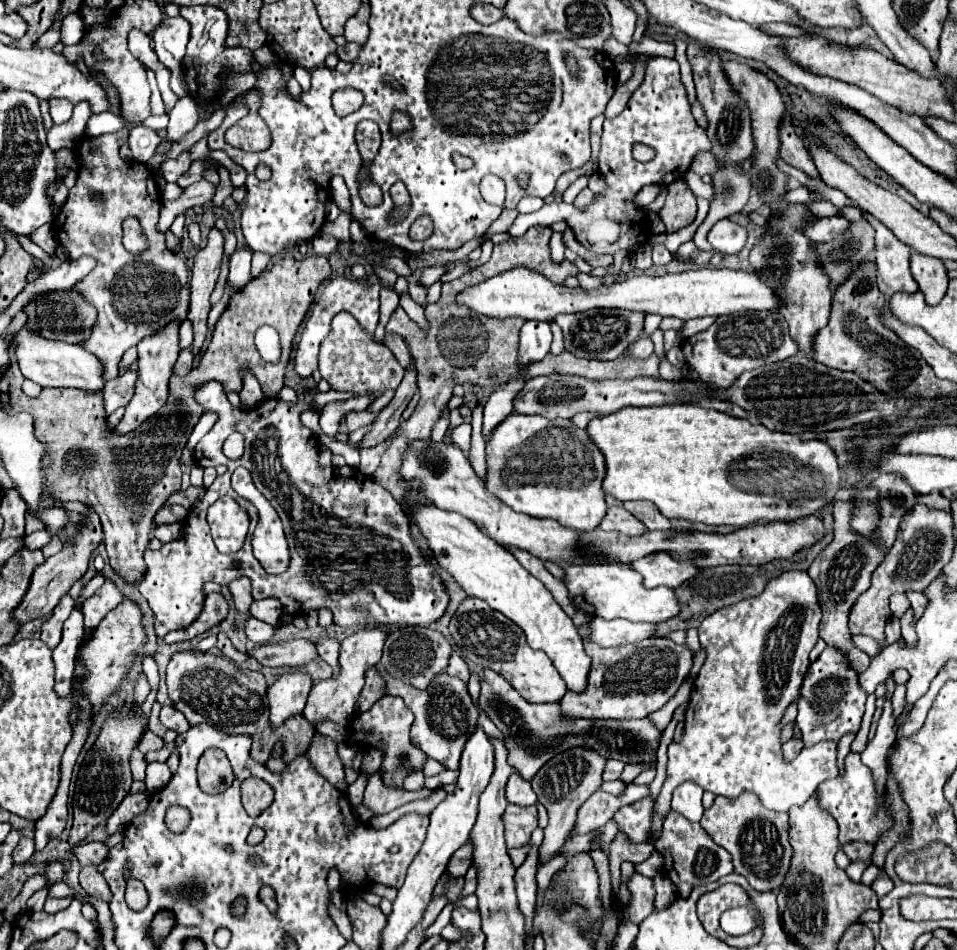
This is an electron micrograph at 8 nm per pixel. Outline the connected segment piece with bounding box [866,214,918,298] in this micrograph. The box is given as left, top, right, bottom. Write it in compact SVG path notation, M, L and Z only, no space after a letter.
M866 214L868 222L876 230L876 264L878 264L878 288L886 298L898 290L916 292L918 284L910 272L910 248L900 242L884 224Z

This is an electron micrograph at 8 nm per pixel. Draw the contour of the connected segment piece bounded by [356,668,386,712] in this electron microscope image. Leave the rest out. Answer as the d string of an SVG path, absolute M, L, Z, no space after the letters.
M370 668L366 672L366 684L360 692L360 698L358 698L358 704L356 704L356 710L358 712L364 712L368 708L372 708L372 704L376 700L380 700L380 696L384 696L384 678L380 676L380 672L376 668Z

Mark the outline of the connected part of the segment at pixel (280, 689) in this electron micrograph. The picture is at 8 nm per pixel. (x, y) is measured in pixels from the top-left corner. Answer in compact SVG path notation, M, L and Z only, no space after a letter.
M302 672L284 674L268 688L268 702L270 702L270 724L278 728L290 716L302 714L306 706L308 692L312 688L310 676Z

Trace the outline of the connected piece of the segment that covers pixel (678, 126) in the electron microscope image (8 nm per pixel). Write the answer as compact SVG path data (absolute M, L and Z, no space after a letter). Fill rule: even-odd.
M666 57L650 58L642 84L630 96L626 108L616 118L604 120L602 132L602 150L600 150L600 174L604 176L608 188L598 196L598 202L580 212L573 204L565 202L544 204L539 210L519 214L508 234L518 237L532 226L550 227L554 222L566 221L574 230L576 238L596 254L614 254L616 250L628 248L634 252L640 244L646 242L646 214L634 204L636 192L646 184L668 186L676 180L676 170L682 166L682 176L686 174L692 156L698 150L710 150L710 140L706 132L696 124L686 90L680 82L680 66L676 60ZM642 142L656 150L652 162L636 162L632 158L632 144Z

